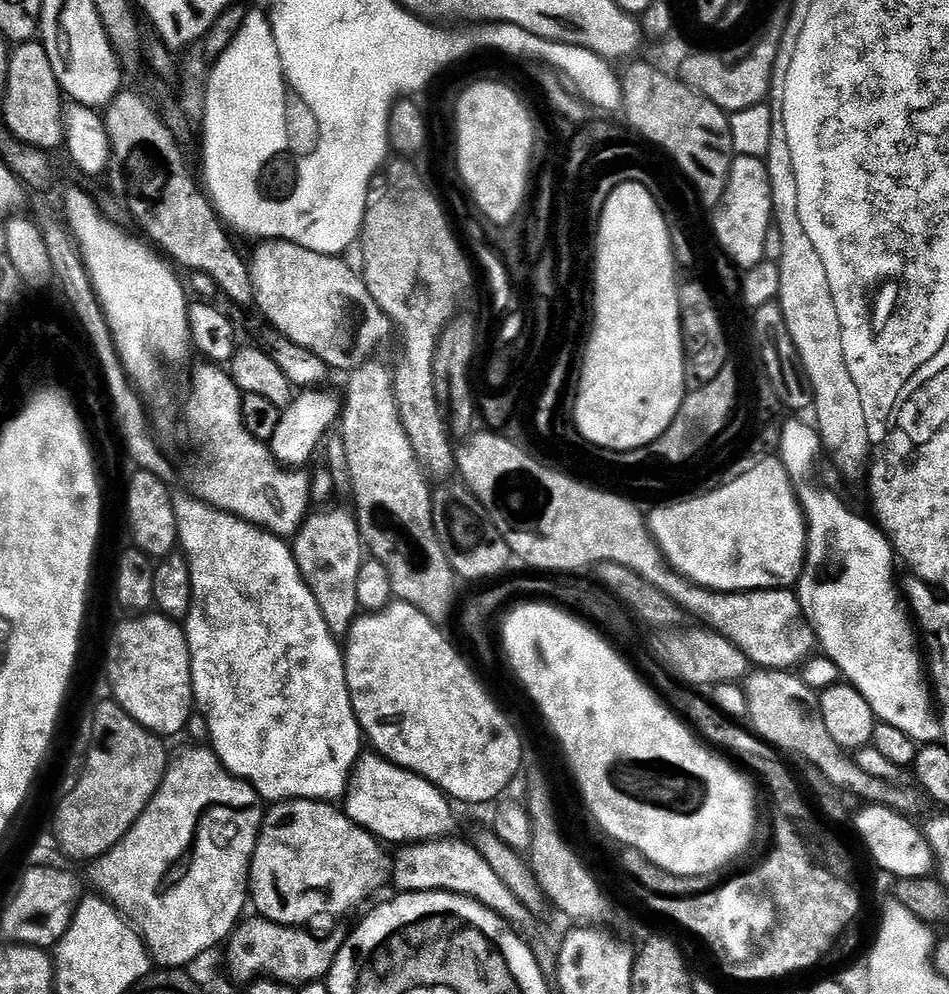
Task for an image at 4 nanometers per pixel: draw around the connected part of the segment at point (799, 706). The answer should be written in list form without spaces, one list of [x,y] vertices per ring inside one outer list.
[[[763,669],[756,672],[756,678],[745,687],[748,704],[748,720],[751,727],[768,735],[771,739],[782,740],[785,745],[802,747],[810,752],[807,763],[823,765],[823,779],[835,789],[844,789],[866,802],[884,805],[901,814],[912,814],[918,806],[914,793],[902,786],[893,786],[882,779],[874,779],[856,764],[855,759],[839,748],[830,732],[826,730],[825,720],[820,716],[816,694],[801,677],[781,670]]]

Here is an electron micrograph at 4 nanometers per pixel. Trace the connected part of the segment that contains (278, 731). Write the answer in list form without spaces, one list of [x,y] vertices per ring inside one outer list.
[[[188,498],[188,508],[184,508],[184,512],[180,512],[180,517],[174,520],[174,528],[180,531],[180,544],[184,547],[184,553],[182,553],[183,559],[188,566],[188,573],[190,574],[190,582],[192,583],[192,608],[188,611],[186,619],[183,621],[182,627],[186,634],[186,642],[188,643],[188,649],[190,650],[190,670],[192,671],[192,698],[195,707],[204,715],[204,724],[208,727],[208,736],[210,741],[210,747],[215,752],[216,757],[220,759],[220,765],[231,776],[236,776],[239,780],[244,780],[245,783],[251,784],[257,795],[260,796],[261,801],[264,802],[283,802],[285,800],[317,800],[319,802],[336,802],[341,799],[347,793],[348,782],[352,779],[352,770],[356,766],[356,761],[360,759],[362,755],[362,733],[360,731],[360,723],[358,718],[354,714],[352,709],[352,699],[350,698],[350,690],[348,689],[348,683],[346,682],[346,670],[344,669],[344,653],[341,645],[339,644],[337,637],[333,636],[332,631],[328,629],[328,623],[326,618],[322,614],[322,610],[318,606],[318,602],[314,598],[314,594],[308,589],[308,583],[302,578],[300,573],[300,567],[296,561],[296,556],[292,552],[289,541],[287,539],[274,536],[268,531],[264,531],[260,528],[256,528],[252,524],[248,524],[244,520],[240,520],[236,516],[228,515],[225,512],[217,511],[214,507],[209,507],[205,503],[201,503],[199,508],[192,508],[196,502],[195,499]]]

